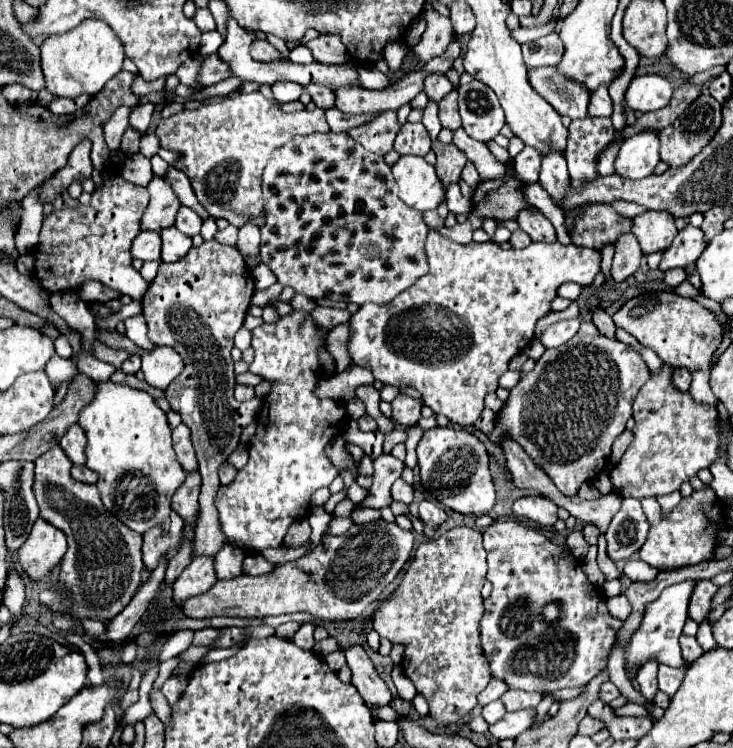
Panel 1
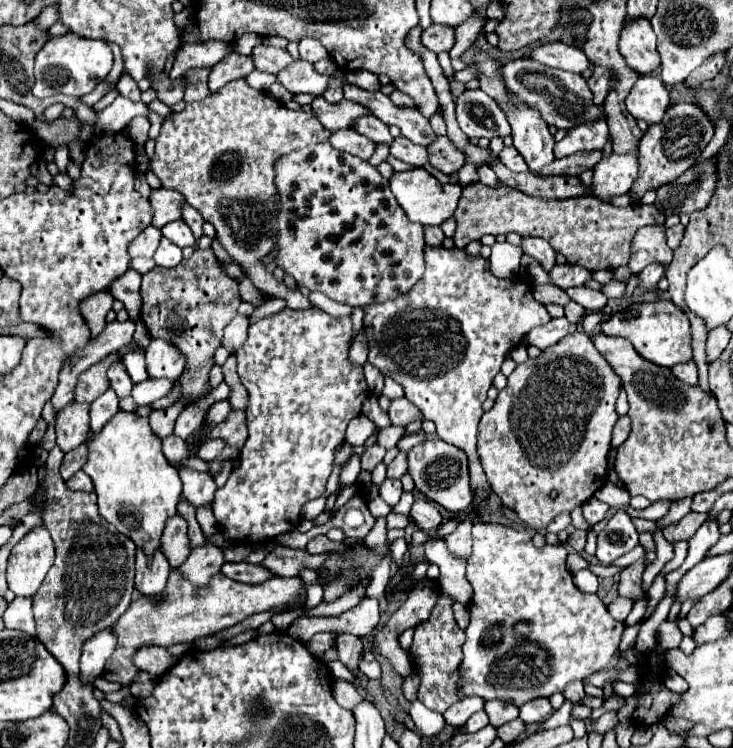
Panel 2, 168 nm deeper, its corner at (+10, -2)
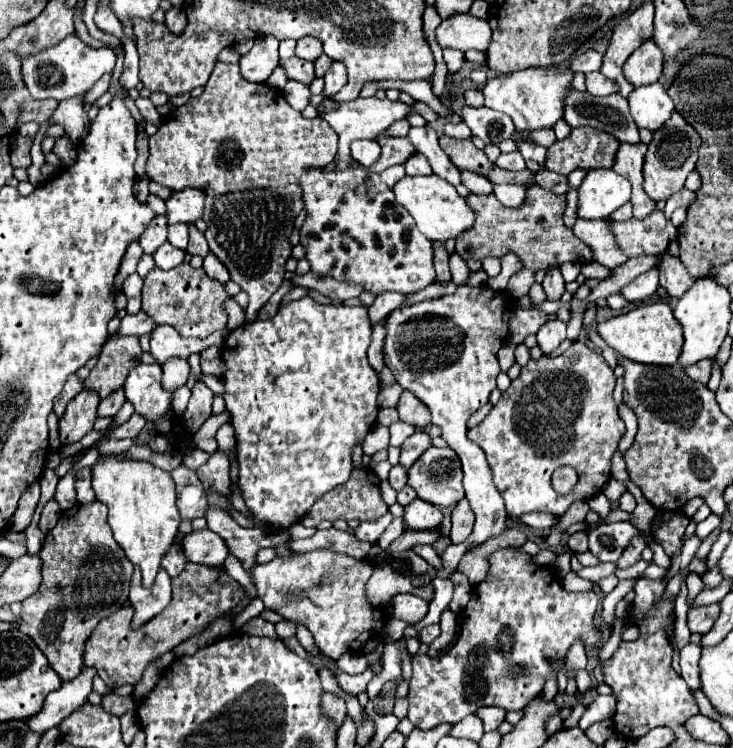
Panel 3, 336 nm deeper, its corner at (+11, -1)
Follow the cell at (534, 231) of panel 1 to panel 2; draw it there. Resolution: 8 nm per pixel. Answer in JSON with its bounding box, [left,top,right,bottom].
[523,238,555,270]

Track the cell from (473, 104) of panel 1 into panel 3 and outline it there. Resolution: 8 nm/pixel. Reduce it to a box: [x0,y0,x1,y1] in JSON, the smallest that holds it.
[462,107,514,145]

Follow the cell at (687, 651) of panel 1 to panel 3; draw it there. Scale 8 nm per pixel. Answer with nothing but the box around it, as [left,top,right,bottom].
[680,643,700,689]

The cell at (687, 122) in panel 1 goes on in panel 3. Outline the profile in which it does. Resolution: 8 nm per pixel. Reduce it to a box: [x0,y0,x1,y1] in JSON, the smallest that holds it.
[644,111,702,201]

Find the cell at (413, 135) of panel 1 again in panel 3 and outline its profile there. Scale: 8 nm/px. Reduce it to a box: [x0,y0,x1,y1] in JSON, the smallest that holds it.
[404,153,430,175]

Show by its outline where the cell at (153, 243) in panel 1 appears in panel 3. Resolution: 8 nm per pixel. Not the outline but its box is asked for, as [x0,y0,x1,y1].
[140,215,168,253]

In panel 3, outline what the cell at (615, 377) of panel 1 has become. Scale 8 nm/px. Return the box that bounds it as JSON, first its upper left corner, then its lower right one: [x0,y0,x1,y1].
[468,341,626,517]

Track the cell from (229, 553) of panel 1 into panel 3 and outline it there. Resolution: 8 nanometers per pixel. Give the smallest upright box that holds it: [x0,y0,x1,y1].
[248,549,384,659]

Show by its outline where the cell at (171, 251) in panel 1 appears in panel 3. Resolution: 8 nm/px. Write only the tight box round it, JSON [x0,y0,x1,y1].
[152,241,186,269]

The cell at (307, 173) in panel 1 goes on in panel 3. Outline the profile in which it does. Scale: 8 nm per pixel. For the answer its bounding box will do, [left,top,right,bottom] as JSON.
[300,165,436,295]

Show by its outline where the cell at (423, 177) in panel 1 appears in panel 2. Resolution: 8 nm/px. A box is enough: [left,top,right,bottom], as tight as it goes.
[389,168,461,226]

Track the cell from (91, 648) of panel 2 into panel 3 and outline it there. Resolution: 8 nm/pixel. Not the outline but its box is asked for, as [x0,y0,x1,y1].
[28,665,96,731]

